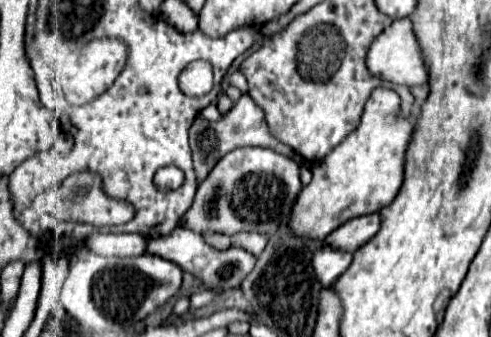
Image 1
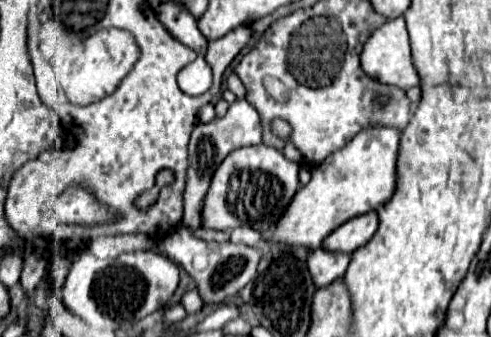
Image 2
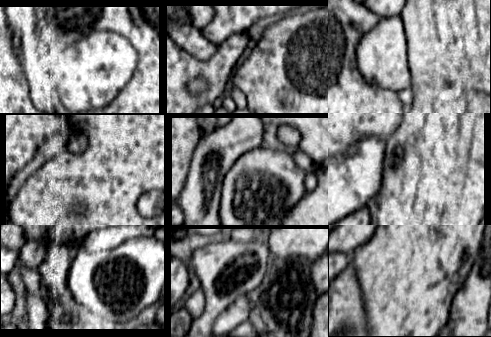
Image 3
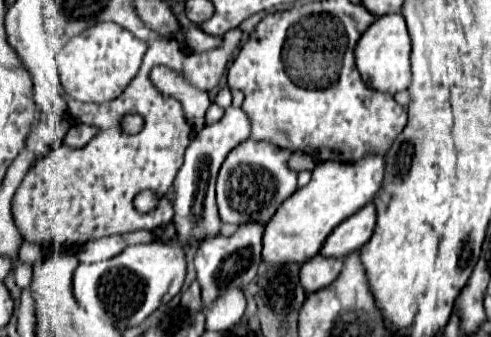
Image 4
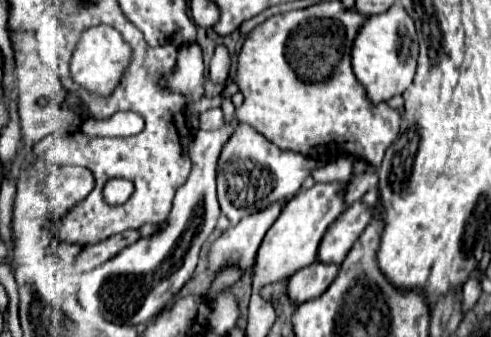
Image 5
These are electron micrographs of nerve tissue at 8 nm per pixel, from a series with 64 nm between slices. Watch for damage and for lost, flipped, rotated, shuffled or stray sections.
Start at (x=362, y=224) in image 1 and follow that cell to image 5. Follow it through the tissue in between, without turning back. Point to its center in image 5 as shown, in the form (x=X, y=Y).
(x=345, y=231)

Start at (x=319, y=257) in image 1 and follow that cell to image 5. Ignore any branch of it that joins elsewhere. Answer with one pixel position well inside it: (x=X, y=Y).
(x=306, y=285)

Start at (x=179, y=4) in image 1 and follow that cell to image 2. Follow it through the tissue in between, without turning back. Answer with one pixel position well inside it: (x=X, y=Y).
(x=176, y=20)

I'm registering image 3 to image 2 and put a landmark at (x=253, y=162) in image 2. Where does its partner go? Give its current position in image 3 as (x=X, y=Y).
(x=260, y=168)

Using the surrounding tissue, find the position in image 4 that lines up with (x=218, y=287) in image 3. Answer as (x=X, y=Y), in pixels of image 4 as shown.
(x=211, y=284)

